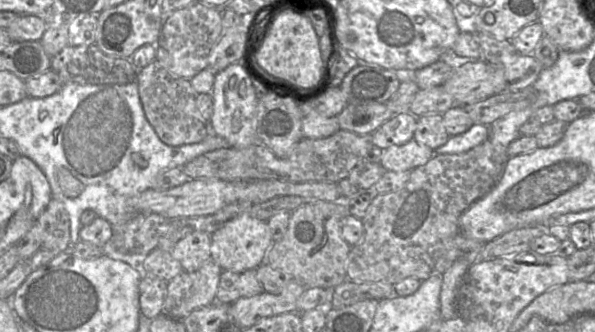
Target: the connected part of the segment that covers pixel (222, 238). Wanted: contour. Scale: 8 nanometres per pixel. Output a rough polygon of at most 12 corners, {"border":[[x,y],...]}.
{"border":[[241,214],[211,233],[211,260],[243,273],[265,264],[267,221]]}

